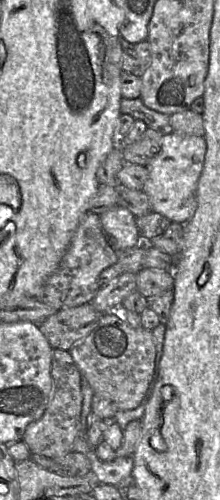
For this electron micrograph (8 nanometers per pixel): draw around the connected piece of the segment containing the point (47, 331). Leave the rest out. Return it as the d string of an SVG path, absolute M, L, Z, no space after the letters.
M91 304L64 308L42 321L39 328L53 349L70 350L93 330L103 314Z

